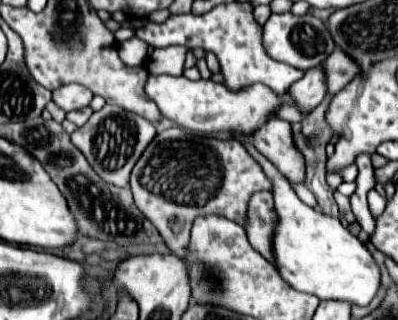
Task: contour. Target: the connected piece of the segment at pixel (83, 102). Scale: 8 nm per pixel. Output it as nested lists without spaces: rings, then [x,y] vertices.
[[[66,84],[66,86],[60,86],[58,90],[52,92],[52,100],[64,112],[70,112],[70,110],[78,110],[78,108],[88,106],[90,100],[92,100],[92,96],[94,94],[86,86],[80,86],[80,84]]]

